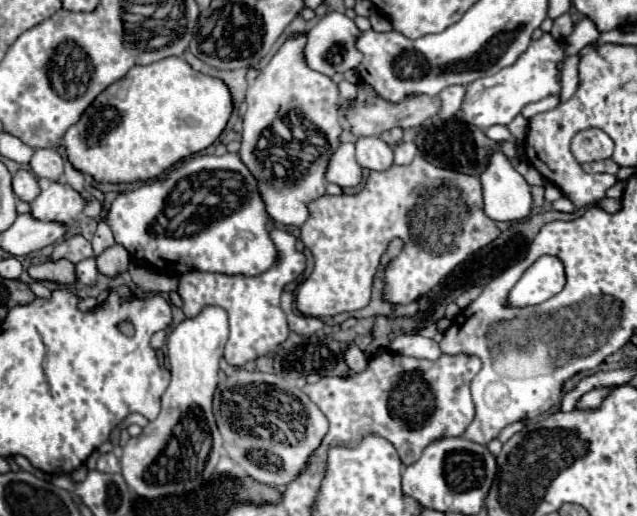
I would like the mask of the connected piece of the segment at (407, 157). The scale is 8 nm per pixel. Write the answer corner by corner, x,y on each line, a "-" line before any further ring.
400,142
394,148
394,164
410,164
412,158
416,156
416,152
418,152
416,144
412,144
412,142

